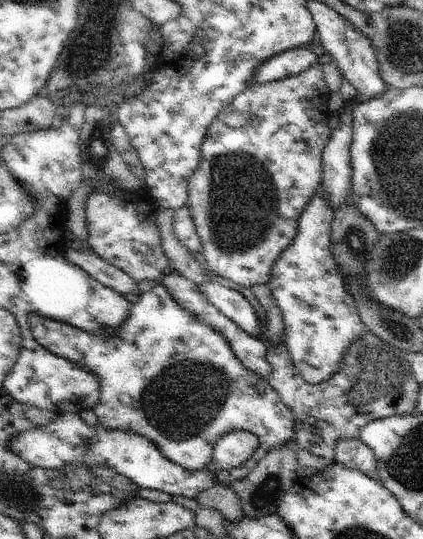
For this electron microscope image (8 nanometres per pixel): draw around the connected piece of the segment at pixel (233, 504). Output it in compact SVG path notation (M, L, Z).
M219 482L205 491L197 501L201 508L213 507L224 512L229 522L239 522L245 518L244 504L241 495L232 487Z

